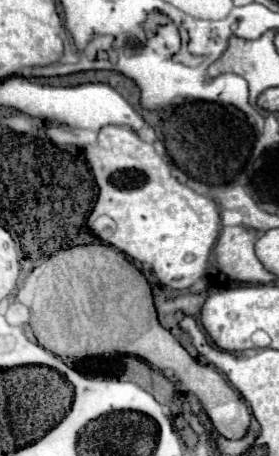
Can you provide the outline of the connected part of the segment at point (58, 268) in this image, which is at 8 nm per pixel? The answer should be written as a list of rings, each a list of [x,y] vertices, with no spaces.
[[[112,245],[62,249],[44,259],[24,281],[18,301],[30,309],[30,327],[38,343],[60,357],[92,357],[104,351],[134,355],[152,369],[170,371],[182,387],[198,397],[216,431],[226,439],[242,439],[250,411],[236,389],[210,367],[194,361],[188,351],[156,319],[152,291],[144,275]]]

